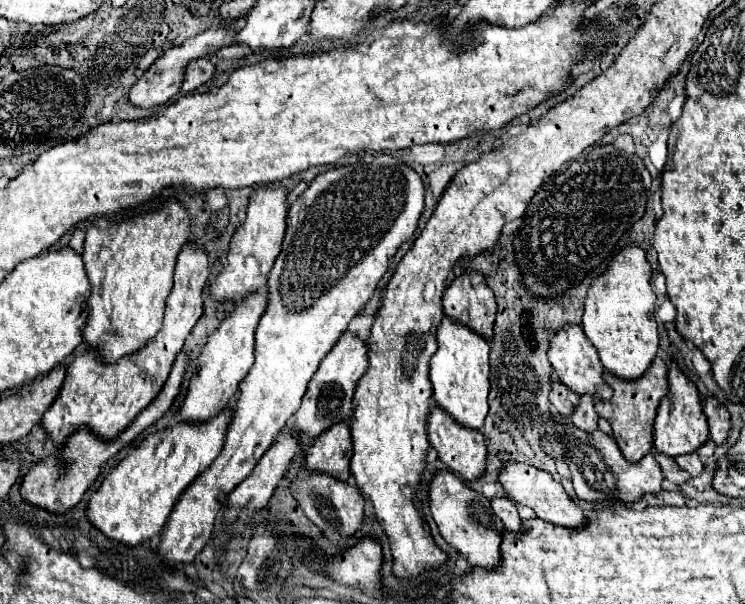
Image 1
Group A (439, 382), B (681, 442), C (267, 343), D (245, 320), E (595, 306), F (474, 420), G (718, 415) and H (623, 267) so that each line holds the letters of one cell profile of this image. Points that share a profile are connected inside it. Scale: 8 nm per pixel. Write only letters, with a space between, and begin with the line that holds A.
A F
B
C
D
E H
G

